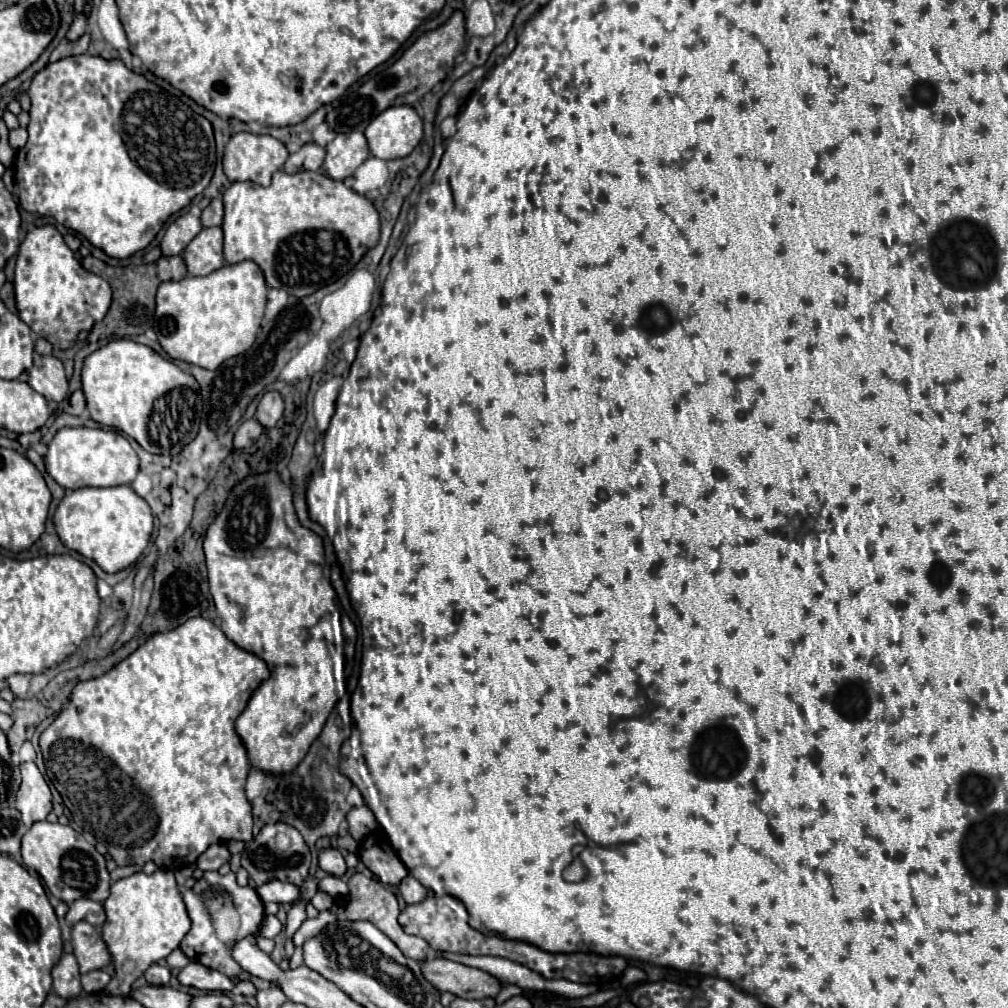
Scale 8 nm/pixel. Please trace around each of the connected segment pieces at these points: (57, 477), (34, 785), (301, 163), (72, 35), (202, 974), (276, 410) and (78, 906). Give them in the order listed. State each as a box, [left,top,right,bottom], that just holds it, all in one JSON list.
[[44,427,138,489],[16,763,52,827],[284,143,324,173],[66,12,87,41],[178,963,234,991],[254,391,284,429],[66,899,106,927]]

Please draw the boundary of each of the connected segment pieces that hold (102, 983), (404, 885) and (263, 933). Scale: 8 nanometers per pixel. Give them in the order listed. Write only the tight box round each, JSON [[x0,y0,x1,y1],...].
[[82,971,110,993],[400,877,426,905],[258,915,282,939]]

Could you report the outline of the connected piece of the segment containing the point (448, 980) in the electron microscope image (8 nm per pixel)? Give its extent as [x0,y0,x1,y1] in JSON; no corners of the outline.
[422,959,502,999]

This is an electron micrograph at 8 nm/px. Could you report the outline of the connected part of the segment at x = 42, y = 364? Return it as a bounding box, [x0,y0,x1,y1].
[28,355,68,403]

